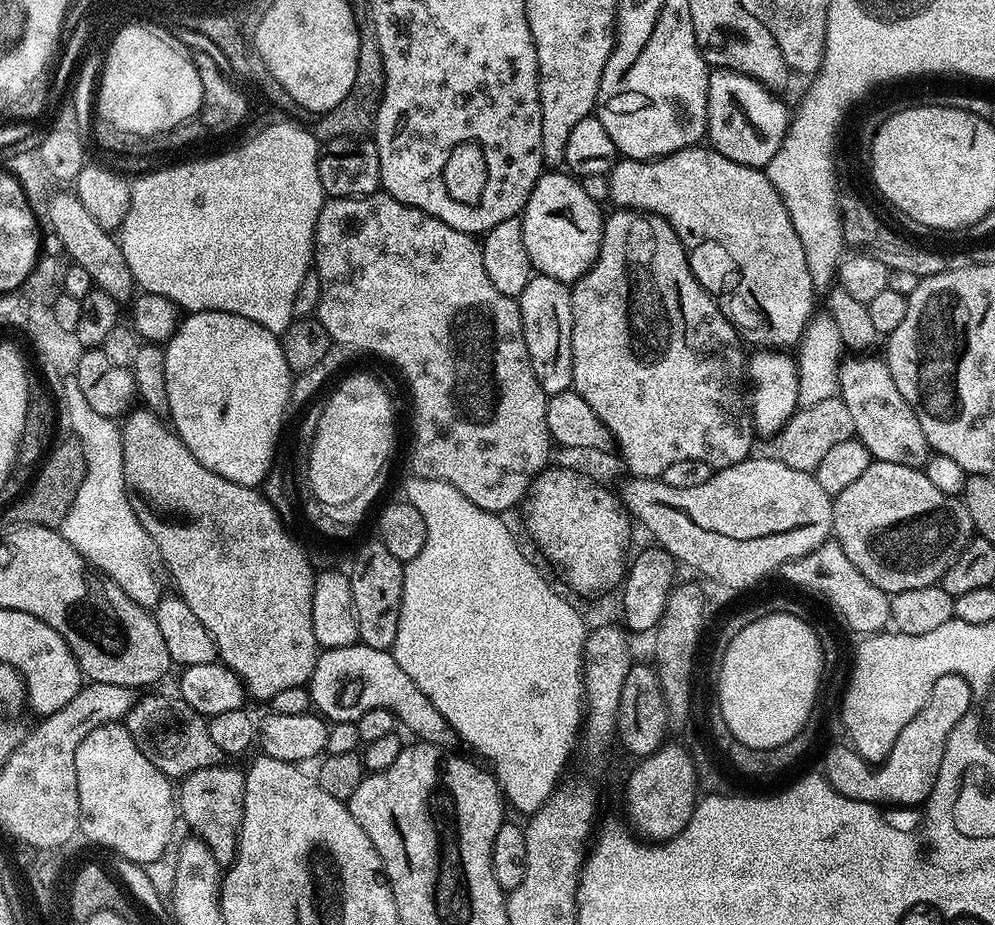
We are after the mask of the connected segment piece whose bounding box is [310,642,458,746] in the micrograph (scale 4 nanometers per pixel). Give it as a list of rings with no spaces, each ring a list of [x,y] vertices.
[[[359,642],[350,646],[342,646],[341,648],[323,649],[317,655],[316,665],[312,671],[310,695],[312,698],[312,708],[319,715],[323,716],[325,721],[332,724],[355,722],[358,718],[362,718],[362,714],[366,714],[369,710],[381,708],[382,710],[393,712],[397,721],[403,727],[405,724],[416,735],[413,737],[417,741],[425,744],[452,746],[452,743],[457,743],[458,740],[456,731],[448,725],[446,718],[442,714],[438,714],[438,706],[434,706],[434,702],[430,702],[430,698],[426,698],[426,694],[422,694],[422,690],[418,690],[414,678],[410,678],[410,674],[406,674],[406,670],[402,670],[402,666],[398,666],[398,662],[391,651],[374,650],[370,646]]]

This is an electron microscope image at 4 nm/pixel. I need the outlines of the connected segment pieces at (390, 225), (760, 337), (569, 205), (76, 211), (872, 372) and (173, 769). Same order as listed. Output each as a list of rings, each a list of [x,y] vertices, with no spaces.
[[[381,190],[369,196],[338,196],[325,199],[316,223],[314,241],[314,270],[322,282],[322,294],[314,316],[326,326],[333,345],[345,344],[348,348],[361,348],[364,352],[373,352],[392,364],[397,364],[404,371],[408,384],[412,387],[412,469],[411,475],[441,480],[454,490],[458,490],[474,506],[488,511],[489,508],[502,508],[513,505],[523,496],[528,495],[533,476],[544,471],[549,463],[548,451],[554,448],[552,435],[546,426],[546,406],[549,395],[542,390],[526,350],[526,338],[522,330],[519,303],[513,297],[502,294],[490,283],[486,275],[486,266],[482,266],[481,241],[471,232],[454,230],[438,218],[398,202],[398,198]]]
[[[693,146],[683,148],[669,156],[662,156],[658,160],[629,160],[627,158],[617,159],[608,178],[608,199],[620,210],[631,210],[634,212],[646,212],[654,216],[662,217],[674,230],[676,237],[683,242],[688,252],[688,261],[692,267],[692,273],[698,278],[698,282],[707,292],[714,297],[716,304],[722,310],[722,314],[741,333],[753,332],[756,335],[757,345],[760,346],[788,346],[784,344],[799,345],[800,335],[804,333],[804,326],[813,315],[812,299],[818,296],[812,286],[810,270],[806,266],[806,254],[802,250],[802,242],[798,242],[798,234],[790,222],[790,214],[782,202],[782,198],[774,190],[767,171],[750,166],[742,166],[722,154],[718,154],[711,146]]]
[[[548,170],[541,174],[522,213],[526,254],[530,254],[533,269],[541,276],[561,280],[569,286],[582,279],[596,263],[600,253],[606,219],[605,213],[600,212],[603,212],[601,205],[585,194],[577,177],[564,170]]]
[[[75,196],[72,200],[56,200],[56,204],[52,204],[52,220],[56,220],[58,229],[55,239],[64,247],[63,253],[67,259],[82,266],[99,291],[121,302],[127,302],[128,299],[131,301],[137,291],[136,280],[130,274],[130,266],[126,266],[119,239],[94,222],[93,216],[86,211],[86,206],[82,206],[80,199]]]
[[[850,359],[854,360],[843,361],[842,383],[838,388],[838,395],[846,402],[850,418],[854,418],[855,439],[864,443],[873,460],[923,469],[928,463],[930,449],[926,442],[926,434],[922,434],[922,422],[918,422],[906,398],[898,394],[898,386],[894,386],[894,378],[887,363],[881,359]]]
[[[141,695],[127,714],[126,727],[138,750],[169,778],[183,778],[194,774],[194,770],[218,768],[225,763],[224,752],[218,750],[214,738],[210,738],[207,719],[199,716],[179,695]]]

